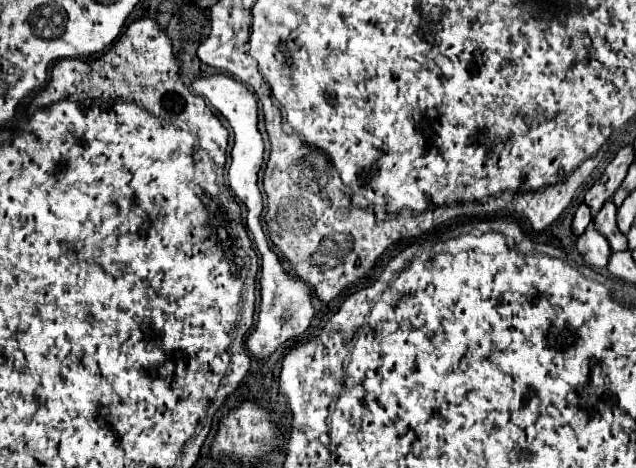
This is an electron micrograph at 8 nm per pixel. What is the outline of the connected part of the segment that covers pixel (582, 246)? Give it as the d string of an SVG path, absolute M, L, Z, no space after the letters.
M589 225L589 229L585 229L585 233L577 239L577 251L593 267L605 267L611 255L607 239L597 233L593 225Z

